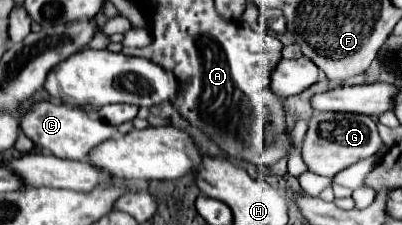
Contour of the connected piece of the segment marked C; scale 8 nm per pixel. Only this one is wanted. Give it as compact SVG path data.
M36 102L34 108L22 116L20 128L34 144L46 148L58 158L68 158L68 160L86 160L98 144L120 136L116 126L110 126L108 122L102 122L98 118L90 118L82 108L74 108L68 104L52 104L52 102Z

